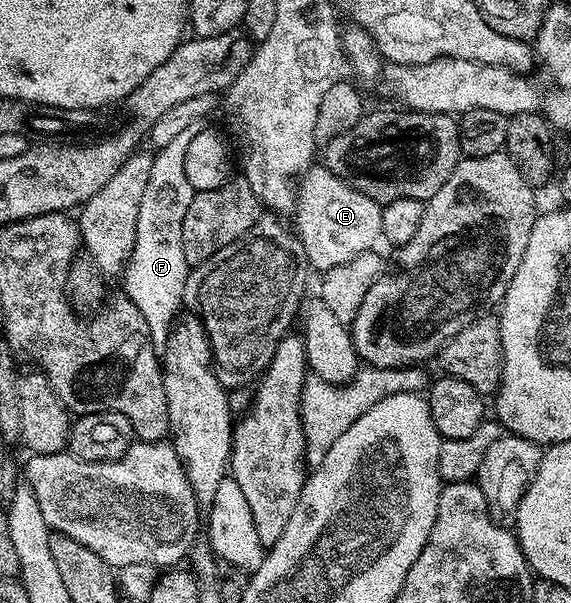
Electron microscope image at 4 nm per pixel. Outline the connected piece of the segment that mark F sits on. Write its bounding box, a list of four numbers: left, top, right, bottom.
[121,128,197,350]

